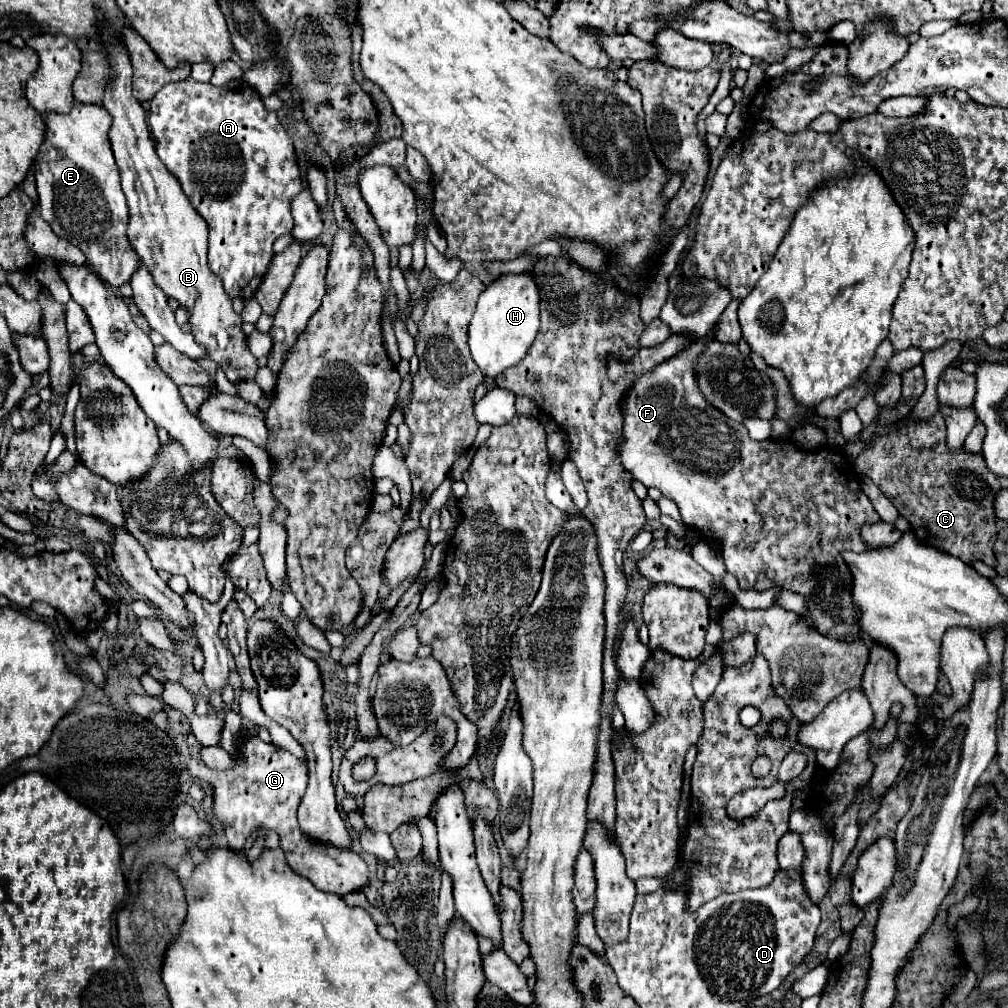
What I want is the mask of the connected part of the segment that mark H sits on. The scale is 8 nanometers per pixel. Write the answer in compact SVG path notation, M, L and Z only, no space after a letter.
M503 274L479 296L477 310L469 324L469 350L475 364L487 378L519 364L539 330L539 290L527 274Z

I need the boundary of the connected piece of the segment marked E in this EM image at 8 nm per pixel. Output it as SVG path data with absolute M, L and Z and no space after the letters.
M75 102L71 112L59 116L57 112L49 112L45 118L45 140L37 158L33 160L35 166L35 180L37 180L37 194L39 194L39 212L45 222L51 224L53 232L73 246L77 246L91 270L107 280L109 286L119 288L129 282L135 268L139 268L141 260L137 252L131 248L127 240L127 222L129 222L129 208L119 184L119 168L113 158L111 142L109 142L109 128L111 116L105 108L97 104L83 104Z

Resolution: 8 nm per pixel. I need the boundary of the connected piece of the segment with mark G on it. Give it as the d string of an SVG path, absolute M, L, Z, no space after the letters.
M241 732L233 754L235 766L229 770L213 770L197 758L187 760L187 772L213 788L213 816L223 824L231 850L243 850L247 836L255 828L273 830L281 838L281 848L295 872L307 876L319 890L333 894L365 892L369 888L369 868L365 860L347 850L335 850L319 842L303 838L297 822L297 806L307 788L307 766L303 766L289 750L267 744L253 734Z

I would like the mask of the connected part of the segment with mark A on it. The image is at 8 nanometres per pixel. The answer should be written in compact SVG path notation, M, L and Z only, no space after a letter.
M189 78L165 84L153 96L149 126L155 138L157 156L181 182L185 196L209 224L211 272L221 278L229 298L253 298L273 258L273 242L293 230L291 200L303 190L293 142L277 114L265 110L261 96L245 80L231 80L231 84L219 88Z

